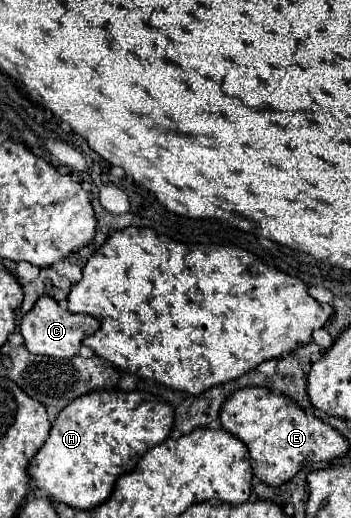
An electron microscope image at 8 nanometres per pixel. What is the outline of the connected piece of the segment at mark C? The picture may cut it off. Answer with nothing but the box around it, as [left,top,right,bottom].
[19,295,101,359]

